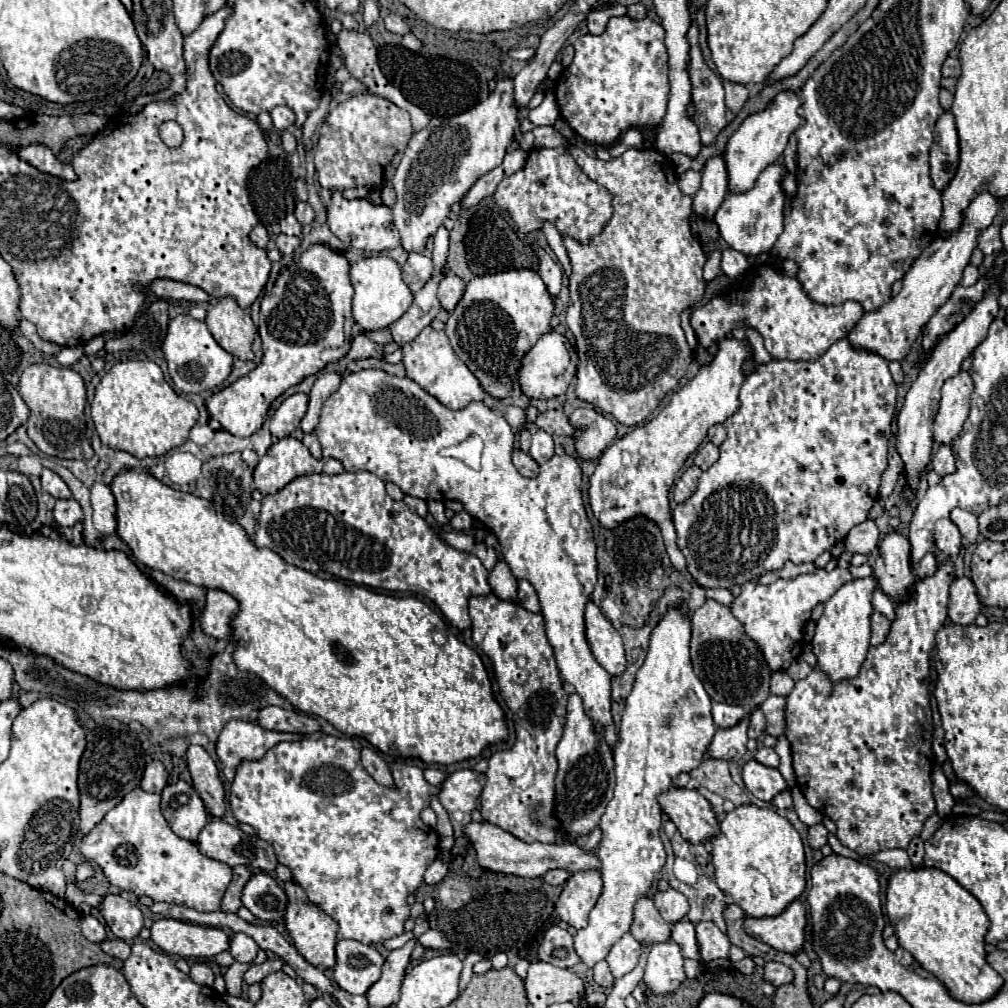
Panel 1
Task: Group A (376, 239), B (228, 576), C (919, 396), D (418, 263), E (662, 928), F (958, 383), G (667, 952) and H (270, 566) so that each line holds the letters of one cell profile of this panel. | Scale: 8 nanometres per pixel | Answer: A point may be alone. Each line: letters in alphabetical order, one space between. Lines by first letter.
A
B H
C
D
E
F
G

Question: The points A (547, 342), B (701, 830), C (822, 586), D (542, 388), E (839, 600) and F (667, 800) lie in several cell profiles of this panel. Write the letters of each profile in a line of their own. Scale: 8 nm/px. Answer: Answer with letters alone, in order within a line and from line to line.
A D
B F
C
E

